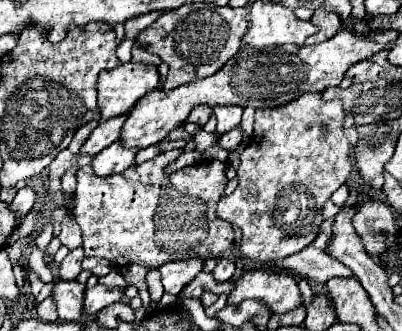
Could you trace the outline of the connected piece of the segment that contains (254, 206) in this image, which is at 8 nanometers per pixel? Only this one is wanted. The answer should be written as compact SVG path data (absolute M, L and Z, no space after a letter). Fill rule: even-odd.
M303 94L285 106L255 112L255 132L247 148L241 152L241 166L237 168L239 186L217 204L219 218L237 226L243 234L239 246L243 256L257 262L283 260L313 244L323 222L323 204L341 184L347 182L353 170L351 144L343 134L343 118L343 104L339 100L323 102L321 94ZM321 126L327 126L327 134L323 138Z

